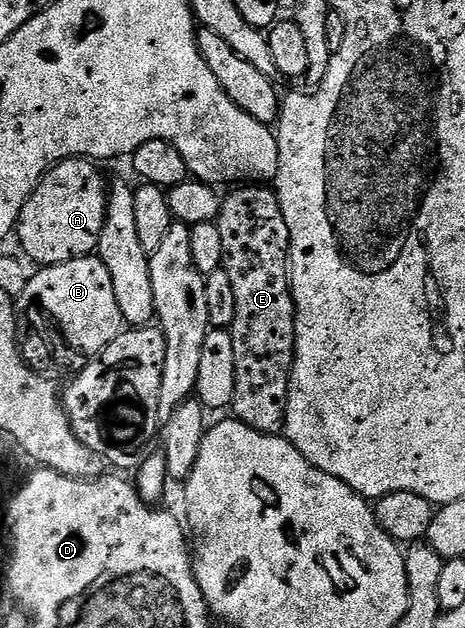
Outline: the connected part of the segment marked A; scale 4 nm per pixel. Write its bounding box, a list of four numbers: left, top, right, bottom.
[18,158,110,266]

